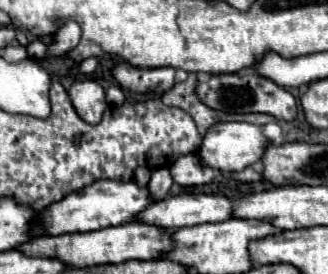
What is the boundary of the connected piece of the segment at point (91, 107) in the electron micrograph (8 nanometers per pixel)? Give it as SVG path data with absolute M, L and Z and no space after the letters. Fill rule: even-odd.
M95 80L75 82L69 88L69 98L81 120L85 120L87 124L101 122L101 116L107 108L107 100L105 100L103 88Z

